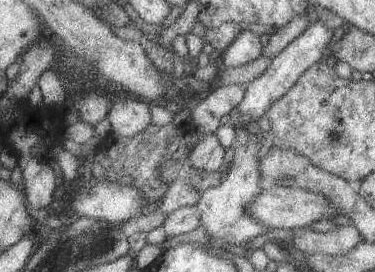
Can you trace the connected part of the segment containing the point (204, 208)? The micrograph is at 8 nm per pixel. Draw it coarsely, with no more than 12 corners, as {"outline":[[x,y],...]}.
{"outline":[[237,123],[234,159],[222,184],[195,205],[220,247],[268,232],[246,207],[265,182],[262,138]]}

